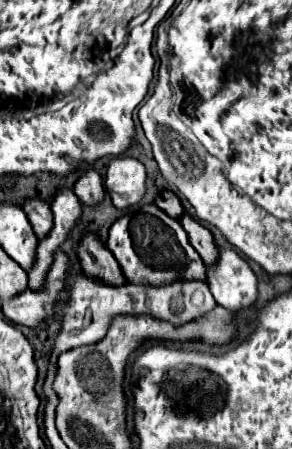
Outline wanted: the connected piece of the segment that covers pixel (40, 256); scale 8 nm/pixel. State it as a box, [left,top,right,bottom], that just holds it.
[28,189,82,291]

